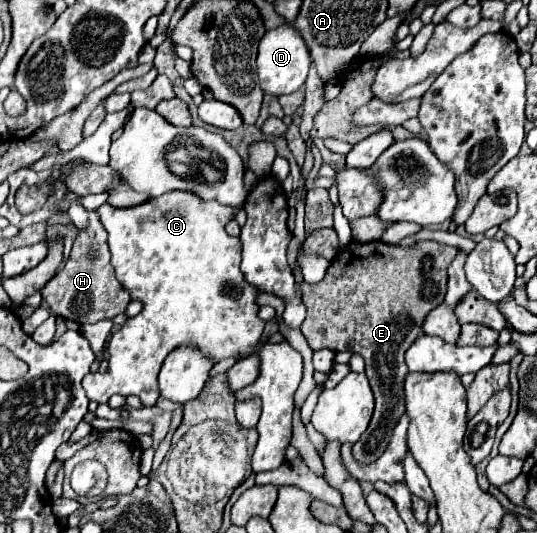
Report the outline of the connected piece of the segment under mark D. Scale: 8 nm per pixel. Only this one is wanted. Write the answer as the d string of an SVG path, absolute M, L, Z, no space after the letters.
M281 24L273 30L267 30L265 36L259 42L259 56L257 56L257 70L259 70L259 82L265 94L281 96L281 94L291 94L299 90L305 84L307 72L311 66L309 50L301 34L297 34L295 26L291 24Z

